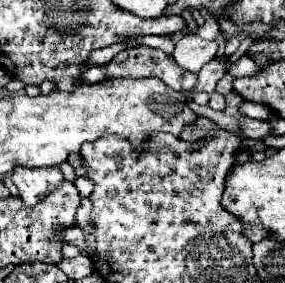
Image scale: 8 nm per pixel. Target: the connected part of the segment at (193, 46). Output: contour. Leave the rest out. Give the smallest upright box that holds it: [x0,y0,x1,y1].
[175,35,217,73]

